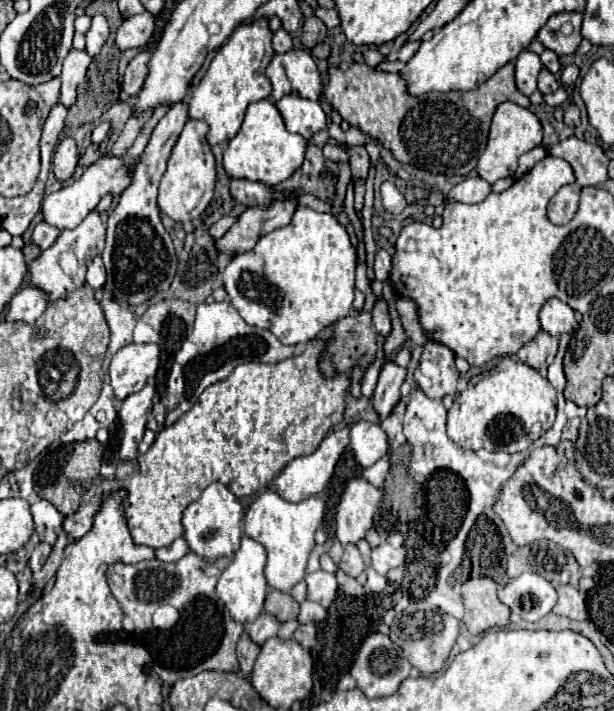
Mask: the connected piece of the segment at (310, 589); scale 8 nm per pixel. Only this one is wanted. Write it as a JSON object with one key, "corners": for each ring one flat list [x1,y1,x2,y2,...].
{"corners":[[317,570,313,574,307,574,307,598,313,602,319,602,323,608,329,608,331,602,337,598,337,578,335,574]]}

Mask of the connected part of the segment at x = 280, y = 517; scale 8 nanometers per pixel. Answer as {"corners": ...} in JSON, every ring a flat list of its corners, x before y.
{"corners":[[275,490,261,492,245,512,245,534,261,542,267,550,265,578,271,588,289,592,297,582,303,580,307,560,315,548,315,532,321,526,325,516,325,498,309,496,301,502,287,502]]}

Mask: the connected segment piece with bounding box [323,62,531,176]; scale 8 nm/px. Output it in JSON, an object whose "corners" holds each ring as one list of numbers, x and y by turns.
{"corners":[[509,62,497,70,487,82,469,92,429,92,421,96,411,96,407,92,407,82,401,74,379,72,367,64,349,64,345,70,341,66,327,68,327,84,323,94,333,110,341,114,345,122,365,130,371,138,383,142,385,148,403,164,413,164,429,172,441,174,461,174,467,176,477,166,477,156,485,148,489,134,489,124,495,108,507,100,529,108,531,102,515,86,515,64]]}

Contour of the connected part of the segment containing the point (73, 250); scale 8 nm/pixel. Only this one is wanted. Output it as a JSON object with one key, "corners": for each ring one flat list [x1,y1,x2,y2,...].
{"corners":[[93,210,87,214,87,218,75,228,75,230,63,230,57,238,57,242,41,252,41,256,31,266,31,284,45,290,49,294,49,300,57,300,67,296,71,290,85,284,85,272,87,264,103,252,105,246,105,224,99,218,99,212]]}

